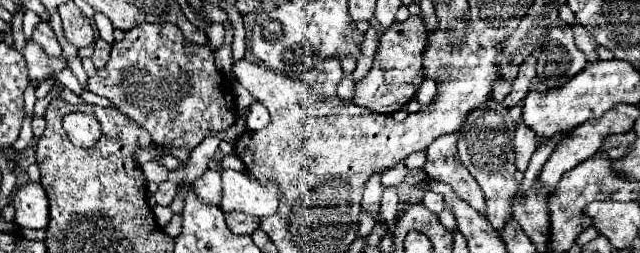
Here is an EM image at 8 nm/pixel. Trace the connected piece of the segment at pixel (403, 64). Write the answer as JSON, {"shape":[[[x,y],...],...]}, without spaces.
{"shape":[[[409,16],[407,22],[393,24],[391,28],[387,28],[379,40],[371,70],[355,84],[353,102],[377,114],[393,114],[401,110],[409,100],[413,100],[425,78],[421,64],[425,42],[427,42],[427,28],[421,16]]]}

